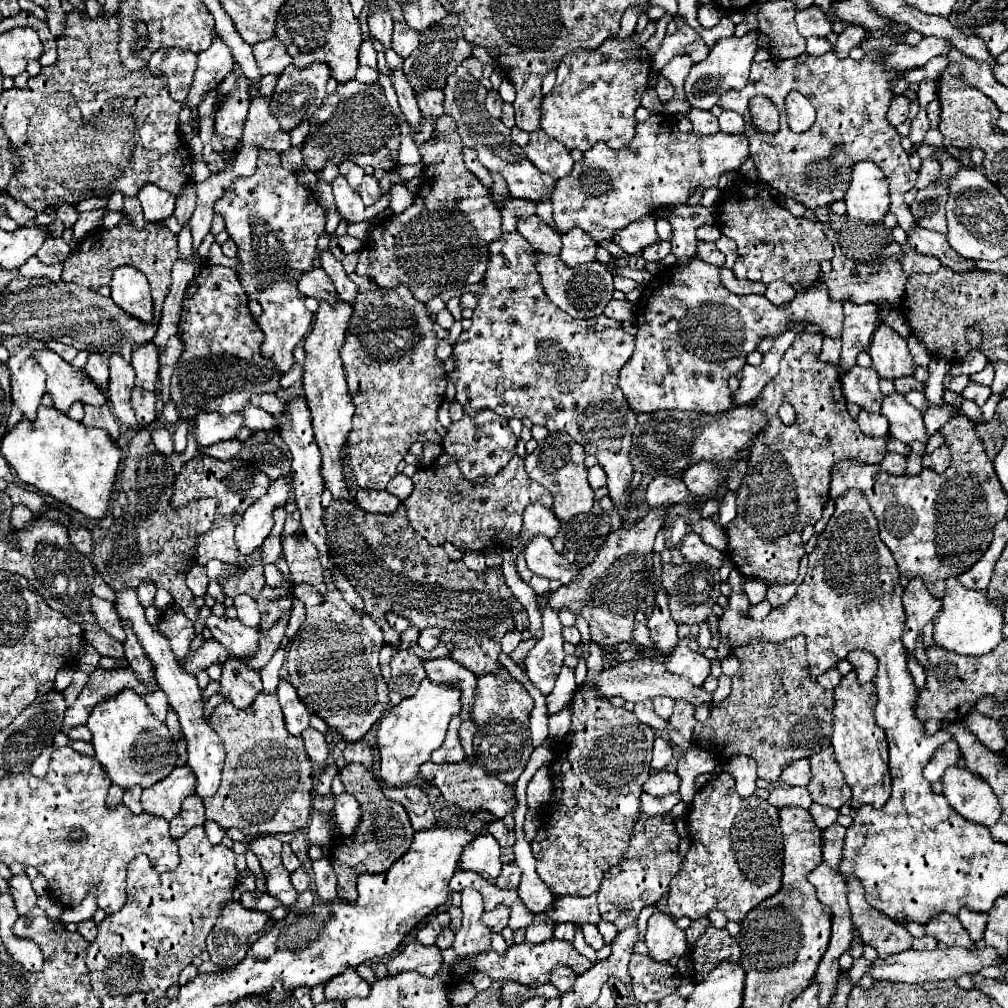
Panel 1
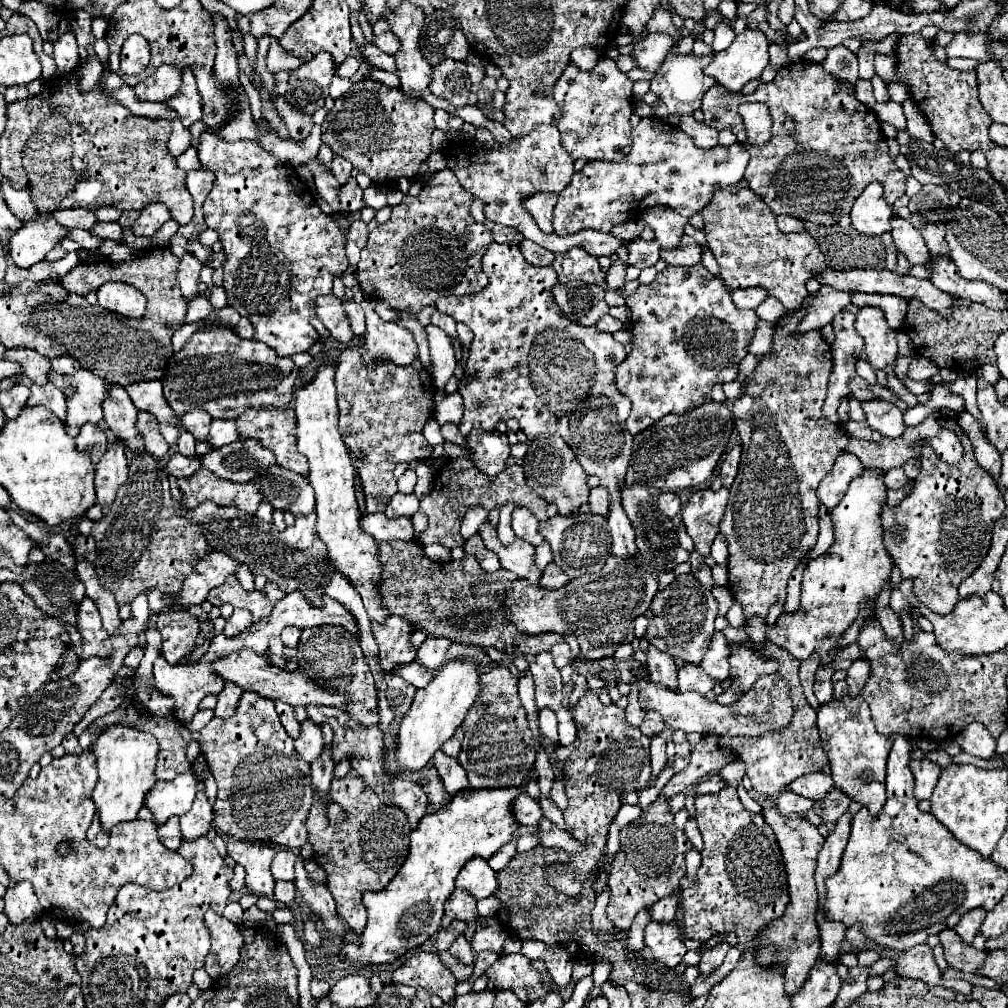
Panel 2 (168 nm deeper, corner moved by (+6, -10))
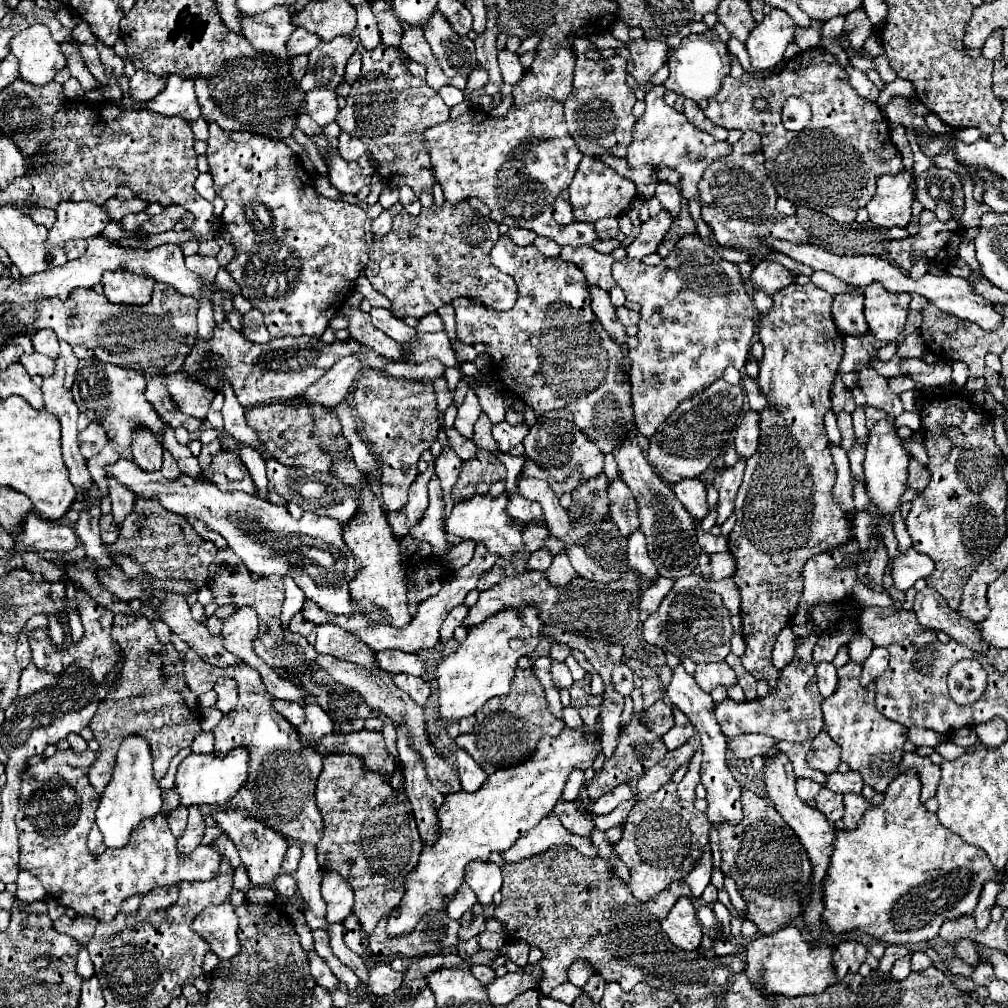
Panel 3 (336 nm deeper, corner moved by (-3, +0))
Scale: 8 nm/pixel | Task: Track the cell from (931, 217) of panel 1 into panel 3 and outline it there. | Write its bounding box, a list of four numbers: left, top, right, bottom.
[916,168,964,220]

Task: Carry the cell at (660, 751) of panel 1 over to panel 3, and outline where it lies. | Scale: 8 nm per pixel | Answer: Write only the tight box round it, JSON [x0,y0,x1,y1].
[662,722,696,750]

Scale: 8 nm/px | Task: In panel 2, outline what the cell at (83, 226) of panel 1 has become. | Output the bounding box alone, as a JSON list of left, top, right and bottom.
[89,222,121,240]

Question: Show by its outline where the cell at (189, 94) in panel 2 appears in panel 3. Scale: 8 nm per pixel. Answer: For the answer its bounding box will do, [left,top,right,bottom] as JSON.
[142,76,200,120]

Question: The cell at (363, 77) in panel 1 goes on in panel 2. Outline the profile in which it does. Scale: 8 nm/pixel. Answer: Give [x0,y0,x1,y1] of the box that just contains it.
[329,74,351,98]

